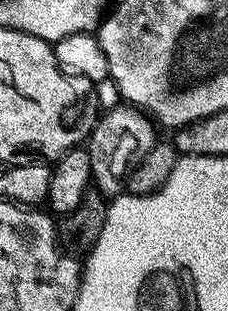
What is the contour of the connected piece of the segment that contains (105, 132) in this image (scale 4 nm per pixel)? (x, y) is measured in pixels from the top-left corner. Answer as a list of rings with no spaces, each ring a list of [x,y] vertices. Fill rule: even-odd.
[[[122,104],[113,110],[104,111],[97,119],[97,126],[89,136],[87,149],[91,156],[91,172],[93,173],[93,186],[96,193],[102,194],[107,200],[114,200],[124,195],[127,190],[129,177],[143,164],[147,155],[159,144],[158,127],[148,113],[142,112],[135,106]]]

